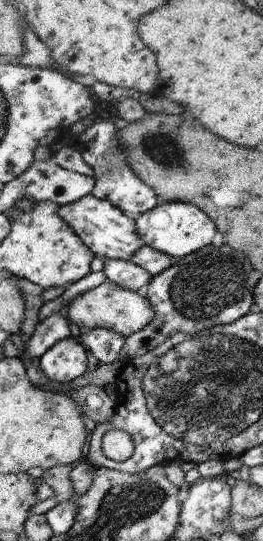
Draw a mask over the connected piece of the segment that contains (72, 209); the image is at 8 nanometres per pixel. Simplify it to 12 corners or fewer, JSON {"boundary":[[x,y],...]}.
{"boundary":[[92,193],[58,214],[101,259],[144,246],[137,223]]}

